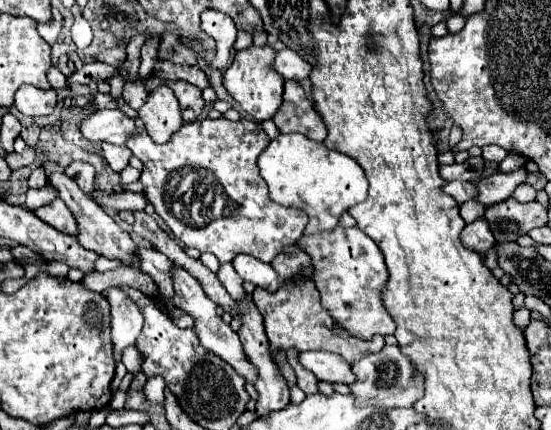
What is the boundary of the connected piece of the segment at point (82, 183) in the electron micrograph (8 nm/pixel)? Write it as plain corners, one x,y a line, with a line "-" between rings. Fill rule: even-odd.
76,160
76,162
72,162
72,164
68,164
68,166
64,168
64,174
68,174
70,178
74,178
76,184
84,190
84,194
88,194
88,190
92,190
92,186
94,186
96,170
94,170
94,166
88,164
88,162

